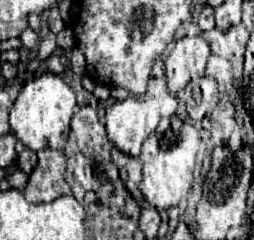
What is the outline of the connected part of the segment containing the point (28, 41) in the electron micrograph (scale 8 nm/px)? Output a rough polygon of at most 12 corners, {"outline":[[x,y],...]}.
{"outline":[[26,28],[20,42],[26,50],[40,44],[40,38],[32,28]]}

